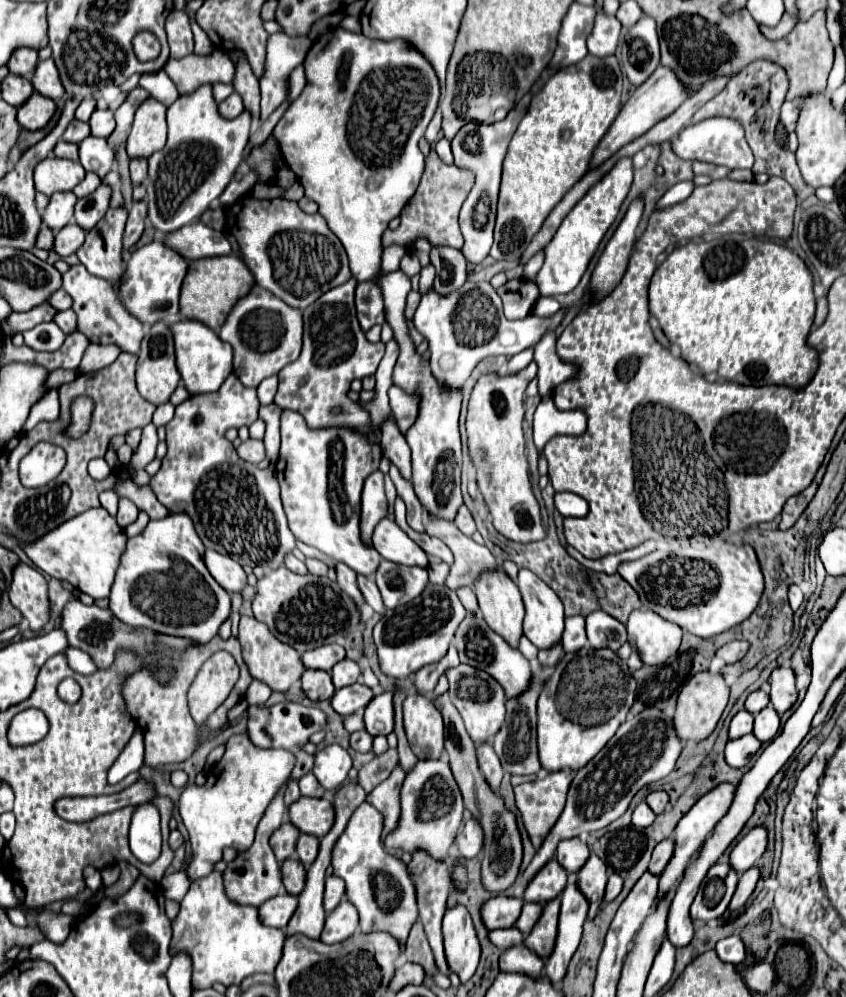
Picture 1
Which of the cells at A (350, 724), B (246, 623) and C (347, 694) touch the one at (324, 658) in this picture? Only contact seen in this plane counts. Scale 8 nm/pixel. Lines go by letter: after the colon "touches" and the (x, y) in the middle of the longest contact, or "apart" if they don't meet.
A: apart
B: touches (301, 662)
C: apart

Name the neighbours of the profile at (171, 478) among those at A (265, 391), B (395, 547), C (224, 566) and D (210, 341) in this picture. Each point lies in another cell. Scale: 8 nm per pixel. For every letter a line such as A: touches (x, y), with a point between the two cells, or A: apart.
A: touches (257, 396)
B: touches (282, 505)
C: touches (225, 555)
D: touches (213, 392)

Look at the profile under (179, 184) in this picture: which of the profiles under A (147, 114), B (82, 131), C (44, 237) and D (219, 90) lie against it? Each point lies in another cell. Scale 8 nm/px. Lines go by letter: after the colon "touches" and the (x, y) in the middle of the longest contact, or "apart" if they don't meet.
A: touches (165, 138)
B: apart
C: apart
D: touches (212, 95)

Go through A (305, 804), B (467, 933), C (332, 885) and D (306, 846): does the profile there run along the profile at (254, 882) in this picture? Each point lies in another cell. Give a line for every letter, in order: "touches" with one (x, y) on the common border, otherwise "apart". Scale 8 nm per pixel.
A: touches (285, 812)
B: apart
C: apart
D: apart

